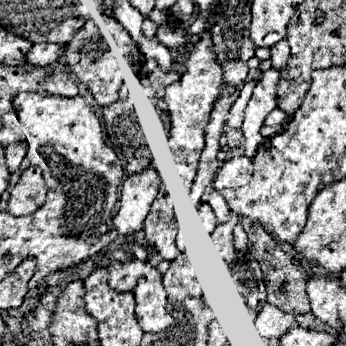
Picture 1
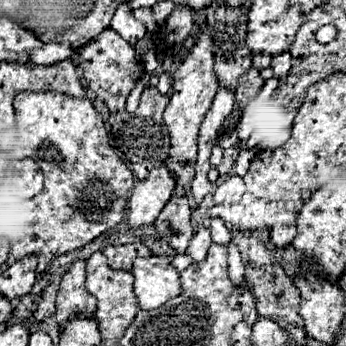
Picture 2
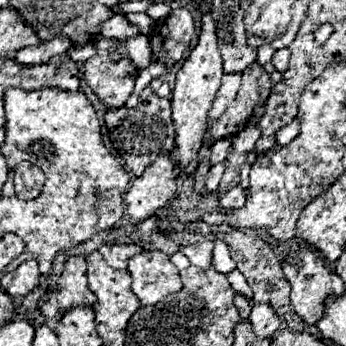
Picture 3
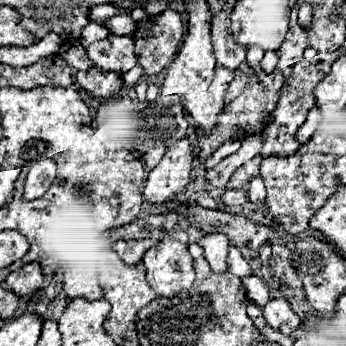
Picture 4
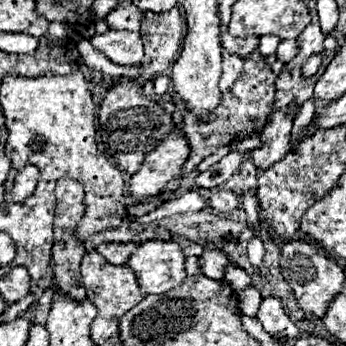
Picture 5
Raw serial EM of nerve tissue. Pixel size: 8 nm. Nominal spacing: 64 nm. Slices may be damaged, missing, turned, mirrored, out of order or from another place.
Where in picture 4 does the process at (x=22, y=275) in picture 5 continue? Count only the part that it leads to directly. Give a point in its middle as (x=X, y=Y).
(x=27, y=282)

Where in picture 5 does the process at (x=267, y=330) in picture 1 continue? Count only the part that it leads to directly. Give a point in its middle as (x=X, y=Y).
(x=271, y=315)

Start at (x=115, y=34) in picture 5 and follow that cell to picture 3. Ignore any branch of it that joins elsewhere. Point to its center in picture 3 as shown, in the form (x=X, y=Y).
(x=139, y=50)

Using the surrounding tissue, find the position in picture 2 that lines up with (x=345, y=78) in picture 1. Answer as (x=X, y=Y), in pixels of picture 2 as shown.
(x=343, y=90)

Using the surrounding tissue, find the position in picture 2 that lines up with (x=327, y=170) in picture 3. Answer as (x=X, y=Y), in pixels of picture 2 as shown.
(x=323, y=171)

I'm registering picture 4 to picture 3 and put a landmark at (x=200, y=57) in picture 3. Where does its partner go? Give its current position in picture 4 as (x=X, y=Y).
(x=190, y=58)

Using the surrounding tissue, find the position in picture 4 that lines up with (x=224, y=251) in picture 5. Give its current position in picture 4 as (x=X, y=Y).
(x=233, y=249)

